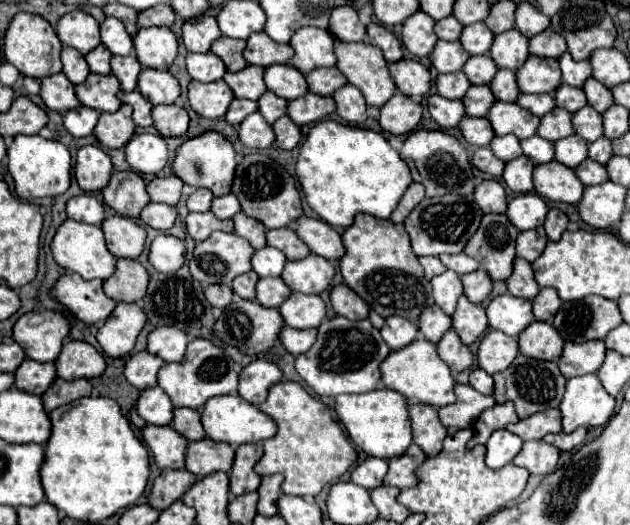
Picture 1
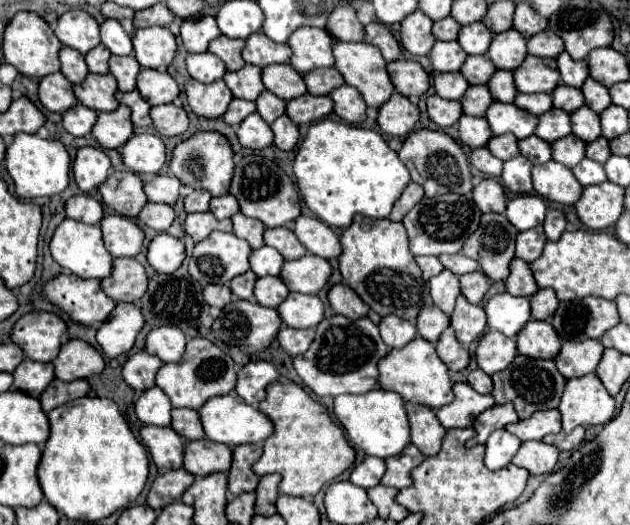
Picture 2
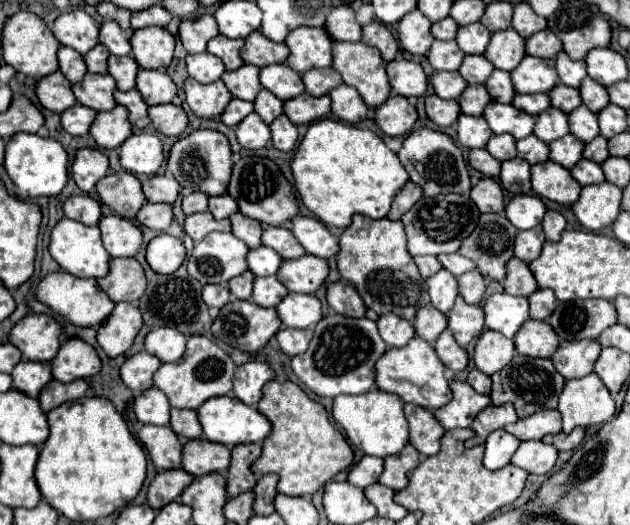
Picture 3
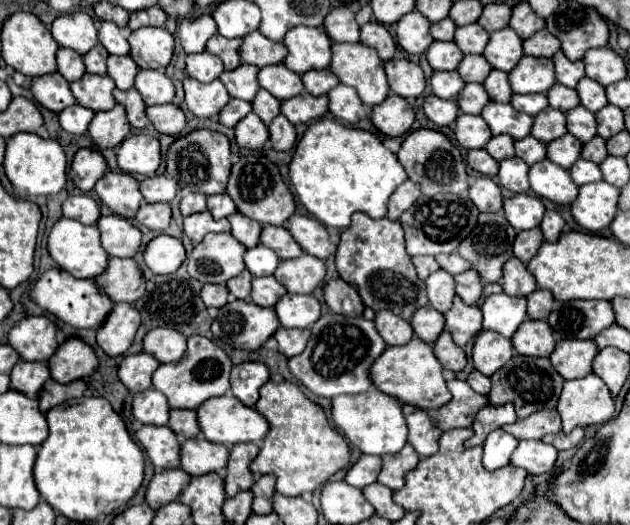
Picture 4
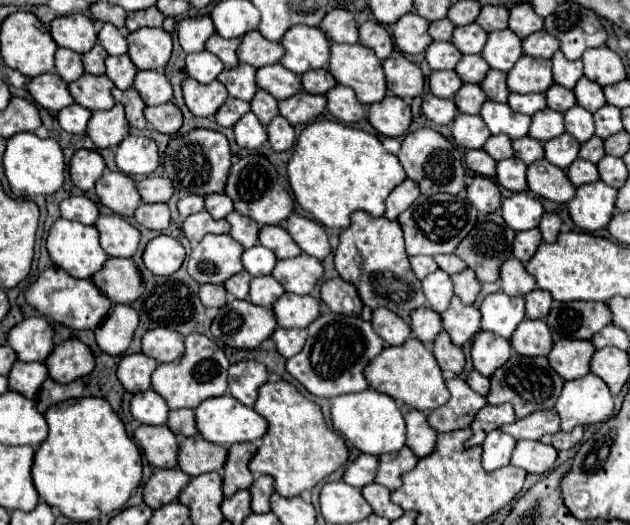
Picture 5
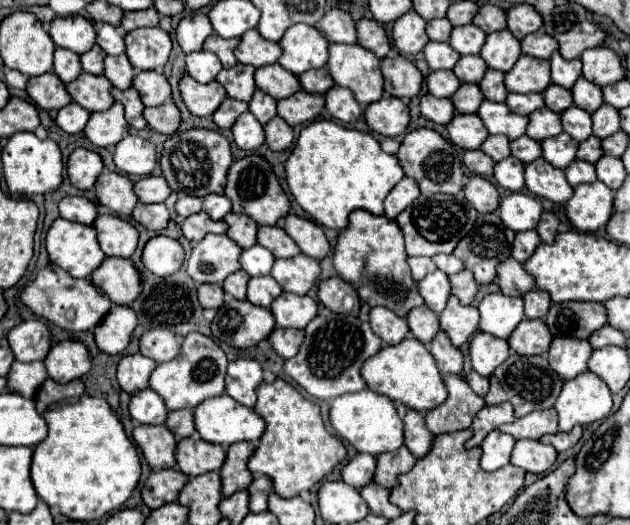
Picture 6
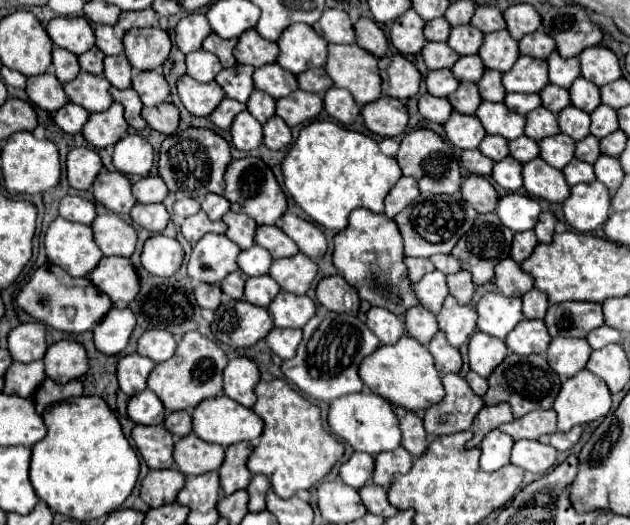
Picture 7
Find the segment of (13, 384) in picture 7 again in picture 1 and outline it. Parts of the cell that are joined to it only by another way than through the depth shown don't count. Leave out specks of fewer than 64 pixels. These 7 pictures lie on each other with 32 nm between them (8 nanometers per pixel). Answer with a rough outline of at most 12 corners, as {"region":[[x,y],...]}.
{"region":[[26,358],[16,388],[40,396],[54,382],[54,362]]}

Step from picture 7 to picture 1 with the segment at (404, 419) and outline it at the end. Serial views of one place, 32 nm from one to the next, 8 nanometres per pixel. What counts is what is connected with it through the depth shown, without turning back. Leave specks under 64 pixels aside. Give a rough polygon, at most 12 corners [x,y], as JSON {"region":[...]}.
{"region":[[410,404],[414,442],[436,456],[448,434],[438,410]]}

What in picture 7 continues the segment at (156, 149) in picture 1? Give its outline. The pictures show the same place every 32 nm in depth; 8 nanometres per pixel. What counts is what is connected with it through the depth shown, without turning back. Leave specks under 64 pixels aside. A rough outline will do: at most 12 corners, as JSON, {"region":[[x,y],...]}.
{"region":[[142,136],[114,146],[114,166],[128,176],[146,176],[154,148]]}

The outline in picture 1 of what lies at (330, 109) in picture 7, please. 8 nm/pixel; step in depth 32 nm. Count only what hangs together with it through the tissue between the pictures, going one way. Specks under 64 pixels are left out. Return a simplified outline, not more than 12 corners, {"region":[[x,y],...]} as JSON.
{"region":[[356,86],[334,92],[336,114],[346,122],[362,124],[366,100]]}

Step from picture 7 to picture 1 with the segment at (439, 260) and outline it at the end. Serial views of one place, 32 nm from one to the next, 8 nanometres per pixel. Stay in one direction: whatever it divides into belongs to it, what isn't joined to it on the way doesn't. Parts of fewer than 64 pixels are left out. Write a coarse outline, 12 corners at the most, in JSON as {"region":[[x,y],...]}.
{"region":[[444,254],[446,268],[468,274],[480,268],[474,258],[462,254]]}

